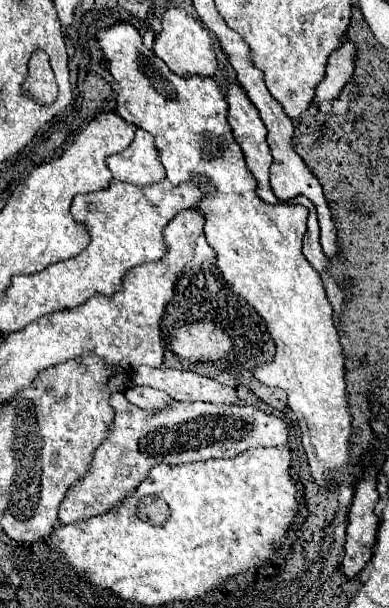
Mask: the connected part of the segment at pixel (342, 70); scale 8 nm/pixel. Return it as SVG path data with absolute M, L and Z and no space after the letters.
M344 39L342 45L340 45L340 51L334 51L328 59L326 77L316 89L314 105L322 105L324 101L330 101L334 97L338 97L340 89L350 81L350 75L354 71L354 65L352 65L354 55L356 55L356 49L354 49L352 41Z

